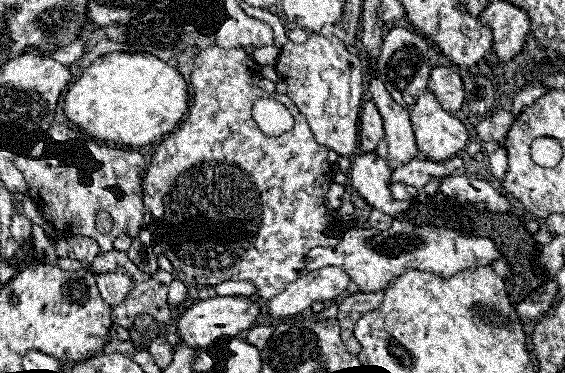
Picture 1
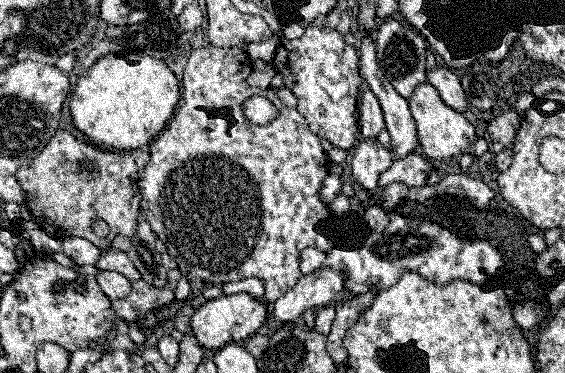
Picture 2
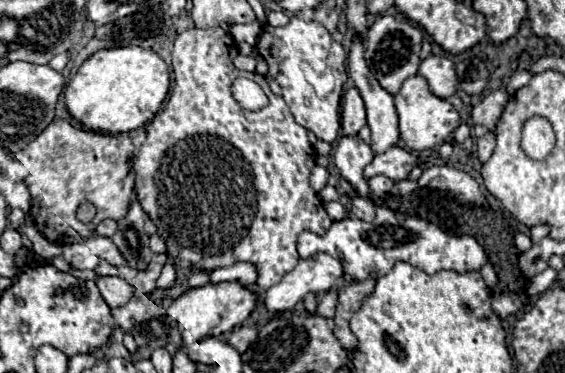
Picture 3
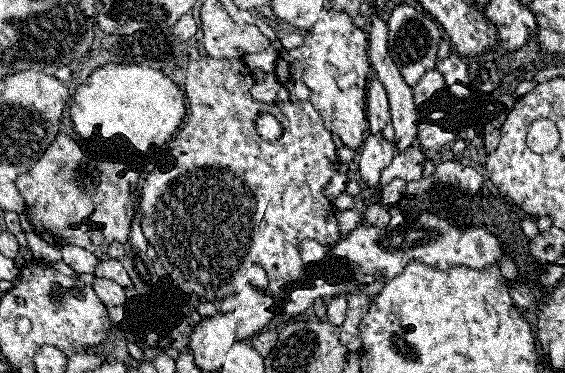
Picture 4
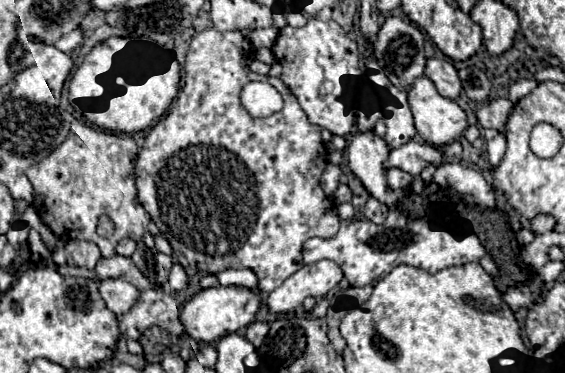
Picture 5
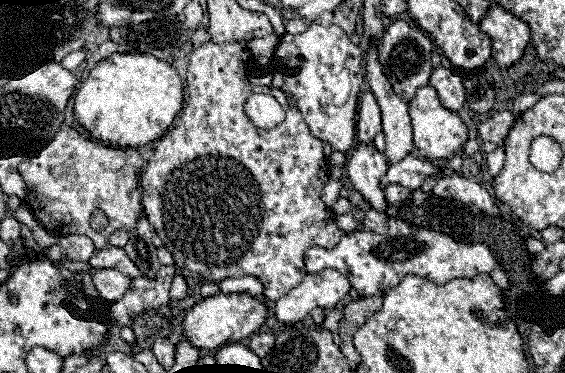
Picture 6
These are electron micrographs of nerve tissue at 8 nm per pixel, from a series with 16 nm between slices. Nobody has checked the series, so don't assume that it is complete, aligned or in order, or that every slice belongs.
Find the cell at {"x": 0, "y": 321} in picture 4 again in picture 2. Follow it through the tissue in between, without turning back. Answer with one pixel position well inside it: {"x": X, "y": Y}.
{"x": 69, "y": 308}

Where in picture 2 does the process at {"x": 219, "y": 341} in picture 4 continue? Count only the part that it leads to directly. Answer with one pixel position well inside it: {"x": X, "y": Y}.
{"x": 228, "y": 318}

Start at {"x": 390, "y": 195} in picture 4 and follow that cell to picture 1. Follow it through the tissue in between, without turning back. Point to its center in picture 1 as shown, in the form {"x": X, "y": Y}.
{"x": 400, "y": 191}

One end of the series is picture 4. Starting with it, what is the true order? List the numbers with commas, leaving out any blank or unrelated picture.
4, 2, 3, 6, 5, 1

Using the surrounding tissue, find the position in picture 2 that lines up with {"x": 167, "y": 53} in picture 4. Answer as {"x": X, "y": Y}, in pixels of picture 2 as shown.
{"x": 172, "y": 43}

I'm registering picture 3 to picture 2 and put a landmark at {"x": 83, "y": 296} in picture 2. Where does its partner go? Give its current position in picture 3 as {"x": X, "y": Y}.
{"x": 82, "y": 301}

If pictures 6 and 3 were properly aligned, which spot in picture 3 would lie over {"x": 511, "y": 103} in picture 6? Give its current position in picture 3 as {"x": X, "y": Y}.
{"x": 505, "y": 82}

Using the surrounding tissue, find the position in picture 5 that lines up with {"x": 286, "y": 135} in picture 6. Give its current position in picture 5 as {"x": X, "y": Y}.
{"x": 282, "y": 122}

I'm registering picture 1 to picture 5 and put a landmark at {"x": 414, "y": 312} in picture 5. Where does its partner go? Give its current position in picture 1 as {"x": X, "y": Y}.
{"x": 427, "y": 319}

